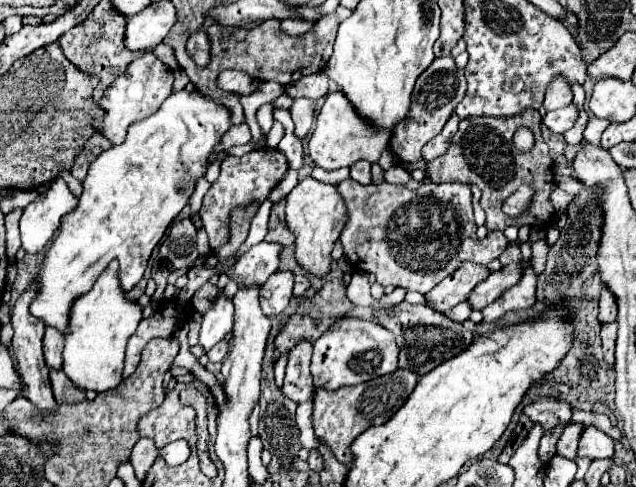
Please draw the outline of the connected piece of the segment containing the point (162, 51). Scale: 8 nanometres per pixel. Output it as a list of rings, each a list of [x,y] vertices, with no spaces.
[[[160,44],[160,46],[154,48],[154,54],[156,54],[156,58],[160,58],[168,68],[172,68],[172,70],[178,68],[178,62],[176,62],[176,58],[174,58],[174,50],[170,50],[170,46]]]

